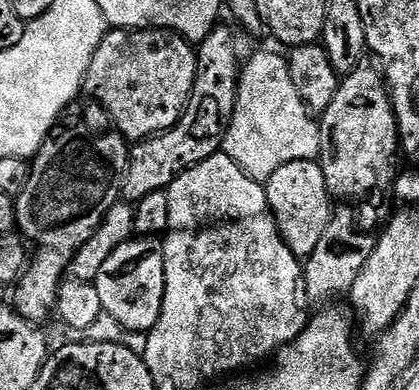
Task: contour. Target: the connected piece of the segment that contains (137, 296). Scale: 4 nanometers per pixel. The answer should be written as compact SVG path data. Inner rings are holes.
M132 236L109 260L95 277L95 287L102 313L113 316L117 324L142 334L160 325L165 296L165 256L163 242L155 236Z

